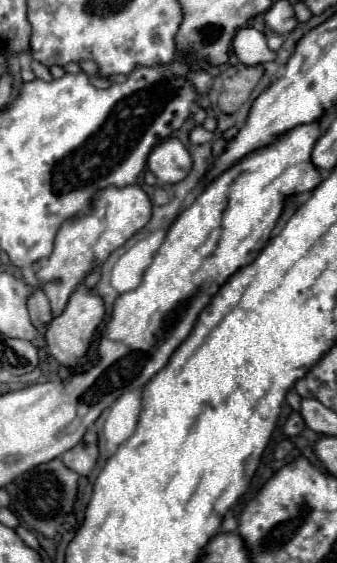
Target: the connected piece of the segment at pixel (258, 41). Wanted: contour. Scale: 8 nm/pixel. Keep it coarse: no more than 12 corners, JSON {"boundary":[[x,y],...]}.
{"boundary":[[255,28],[237,30],[231,48],[245,66],[275,60]]}

